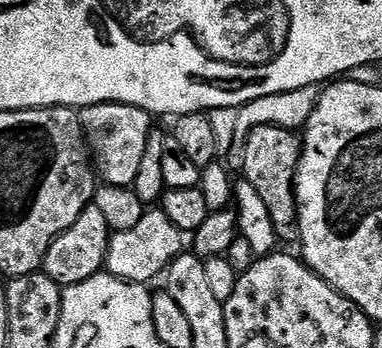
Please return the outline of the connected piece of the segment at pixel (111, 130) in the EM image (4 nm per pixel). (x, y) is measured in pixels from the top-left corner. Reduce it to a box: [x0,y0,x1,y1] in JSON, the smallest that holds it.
[78,104,153,187]

